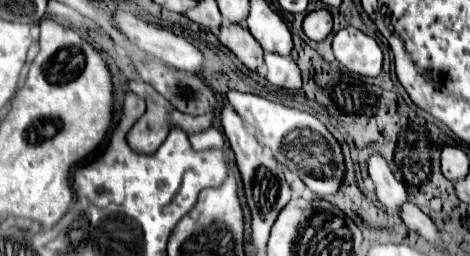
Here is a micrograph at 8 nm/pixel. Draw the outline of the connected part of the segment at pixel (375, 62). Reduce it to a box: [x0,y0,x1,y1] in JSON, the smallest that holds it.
[334,26,384,76]

